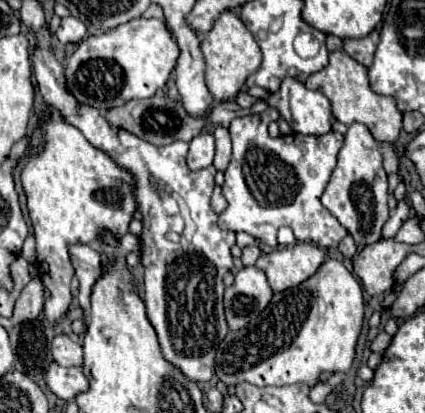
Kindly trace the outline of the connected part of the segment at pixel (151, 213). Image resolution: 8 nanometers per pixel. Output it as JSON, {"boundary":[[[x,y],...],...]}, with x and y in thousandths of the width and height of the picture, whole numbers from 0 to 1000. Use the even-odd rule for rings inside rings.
{"boundary":[[[80,119],[75,167],[108,254],[136,264],[226,361],[245,366],[273,400],[315,429],[315,477],[325,511],[334,516],[329,579],[334,642],[344,651],[339,738],[348,772],[372,806],[386,864],[447,918],[494,923],[504,908],[508,845],[536,806],[522,671],[551,646],[541,598],[555,588],[546,559],[522,559],[513,550],[513,521],[494,501],[508,409],[485,404],[447,414],[438,400],[442,346],[419,341],[391,356],[362,356],[296,312],[264,308],[231,264],[184,249],[160,220],[151,157],[118,119]],[[395,559],[419,564],[424,579],[414,588],[395,584]]]}

